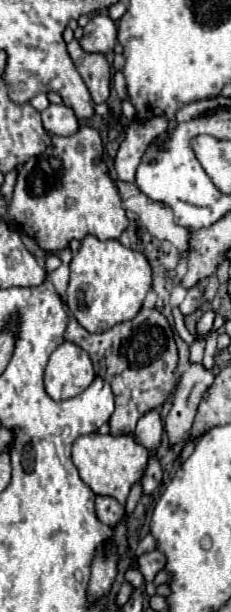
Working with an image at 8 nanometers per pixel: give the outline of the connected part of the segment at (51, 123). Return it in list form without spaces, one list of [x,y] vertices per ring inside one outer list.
[[[49,105],[45,111],[41,111],[41,119],[43,127],[51,135],[71,135],[79,129],[77,117],[65,105]]]

